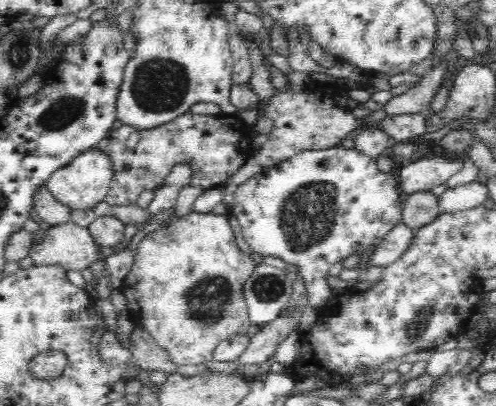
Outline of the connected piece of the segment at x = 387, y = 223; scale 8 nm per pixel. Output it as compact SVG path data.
M335 145L331 148L308 148L293 153L293 156L278 162L276 165L271 165L269 168L261 169L253 176L249 177L244 183L239 183L238 187L233 192L233 203L230 205L230 212L237 218L239 226L241 226L241 236L253 248L254 252L261 255L271 255L279 257L287 263L292 263L300 268L300 274L305 279L307 303L311 306L313 314L317 316L320 321L325 316L325 308L329 300L333 299L333 291L327 284L325 275L328 269L339 260L344 260L350 254L355 252L363 252L367 246L376 246L376 244L395 226L400 222L400 212L402 211L402 198L397 189L396 179L393 174L381 174L377 166L377 157L369 157L359 154L355 149L345 148L341 145Z

